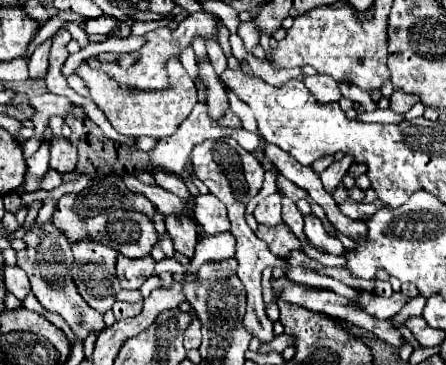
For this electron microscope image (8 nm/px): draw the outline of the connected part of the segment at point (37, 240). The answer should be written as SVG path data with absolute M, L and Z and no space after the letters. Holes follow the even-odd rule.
M32 221L28 233L24 235L24 243L26 247L16 253L16 263L28 273L32 293L42 303L42 307L46 307L48 311L60 313L66 319L66 323L72 327L74 335L80 339L86 339L90 333L100 333L106 327L102 321L102 315L80 297L70 277L74 259L72 259L70 241L66 239L66 235L52 221L46 221L44 225L38 225L38 221ZM50 265L68 265L68 267L50 267Z

